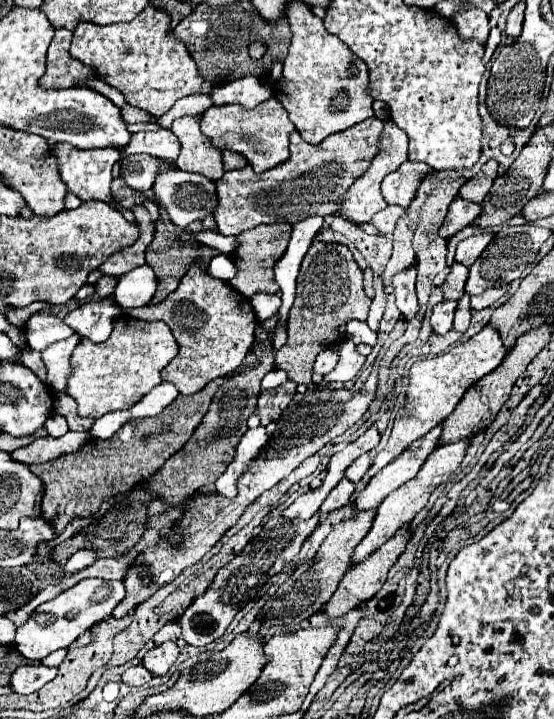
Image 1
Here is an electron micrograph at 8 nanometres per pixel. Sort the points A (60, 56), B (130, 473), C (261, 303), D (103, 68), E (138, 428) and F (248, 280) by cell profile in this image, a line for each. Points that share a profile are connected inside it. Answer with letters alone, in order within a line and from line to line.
A
B E
C
D
F

